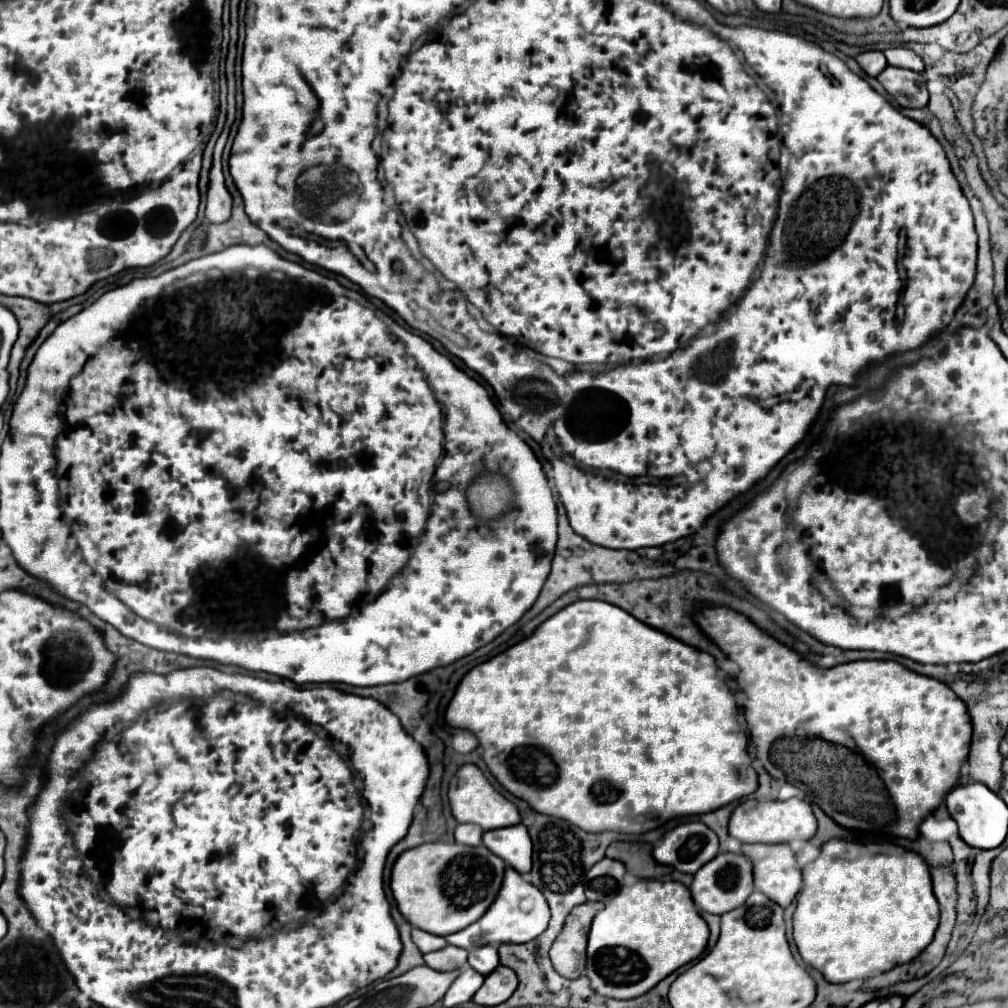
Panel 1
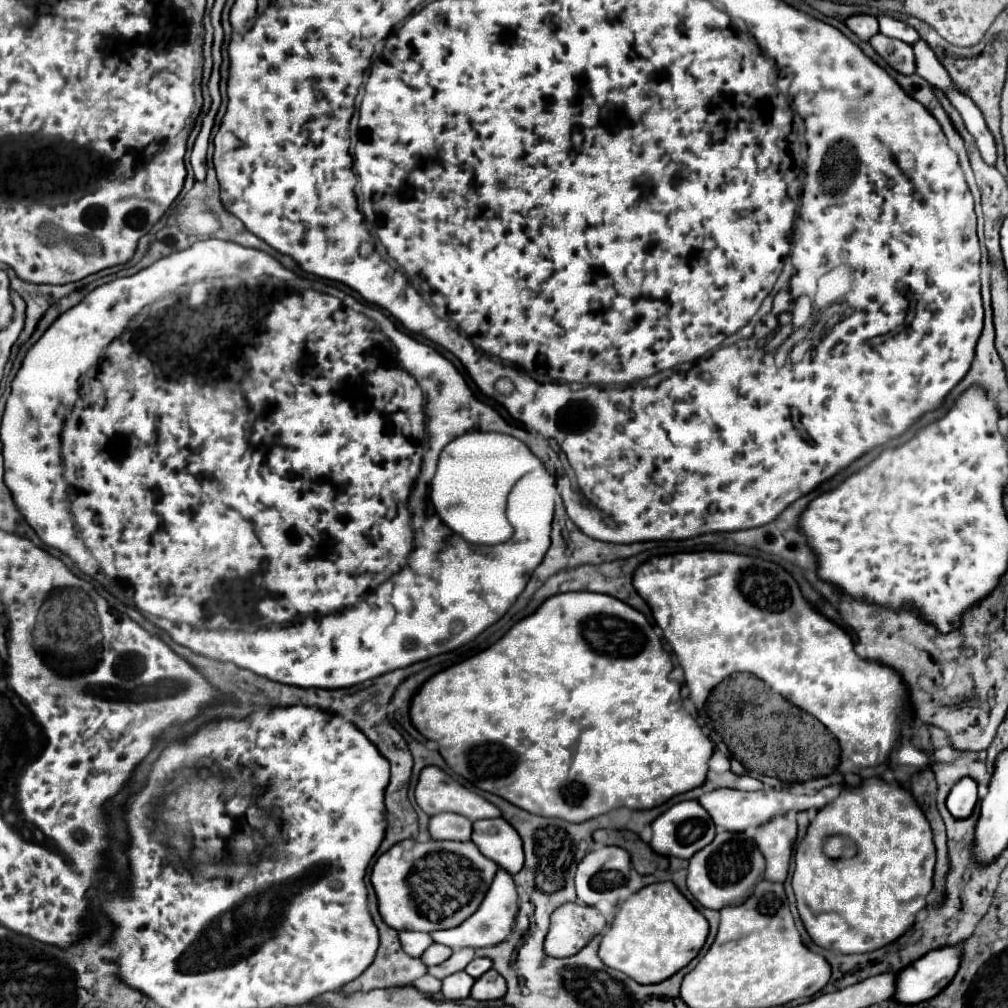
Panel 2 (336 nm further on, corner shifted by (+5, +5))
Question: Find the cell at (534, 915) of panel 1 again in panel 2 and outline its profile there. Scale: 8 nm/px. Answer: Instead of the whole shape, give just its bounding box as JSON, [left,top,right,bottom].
[431,869,517,949]

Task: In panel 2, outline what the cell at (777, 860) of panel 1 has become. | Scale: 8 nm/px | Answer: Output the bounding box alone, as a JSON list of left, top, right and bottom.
[755,815,797,883]

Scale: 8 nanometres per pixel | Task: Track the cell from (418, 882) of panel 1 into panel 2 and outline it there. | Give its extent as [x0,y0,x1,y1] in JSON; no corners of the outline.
[371,841,495,931]

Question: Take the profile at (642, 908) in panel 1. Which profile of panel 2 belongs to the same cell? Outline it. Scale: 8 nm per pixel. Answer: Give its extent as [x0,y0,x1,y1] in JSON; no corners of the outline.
[599,883,707,983]

